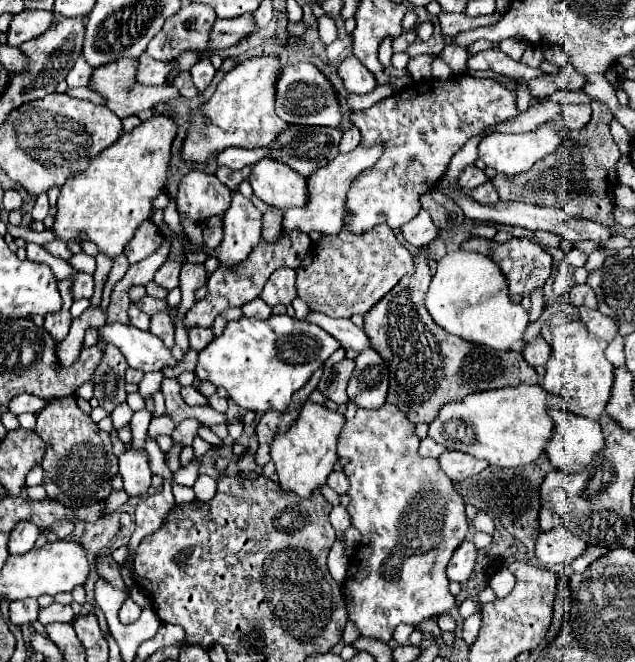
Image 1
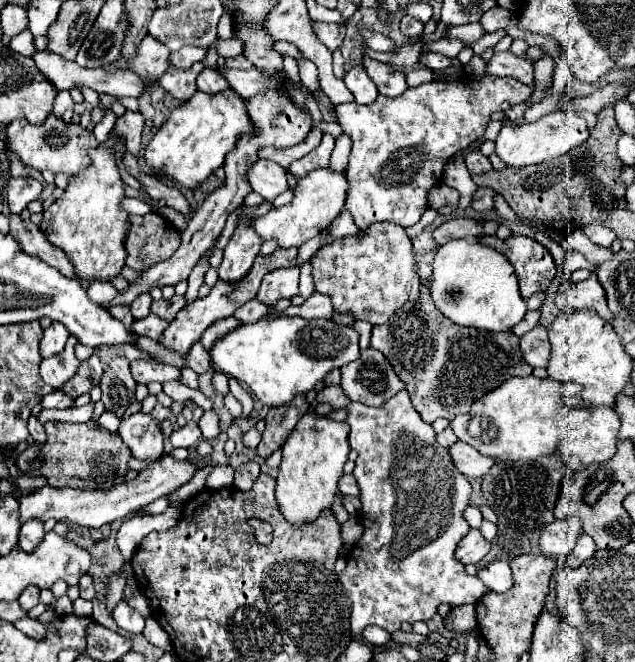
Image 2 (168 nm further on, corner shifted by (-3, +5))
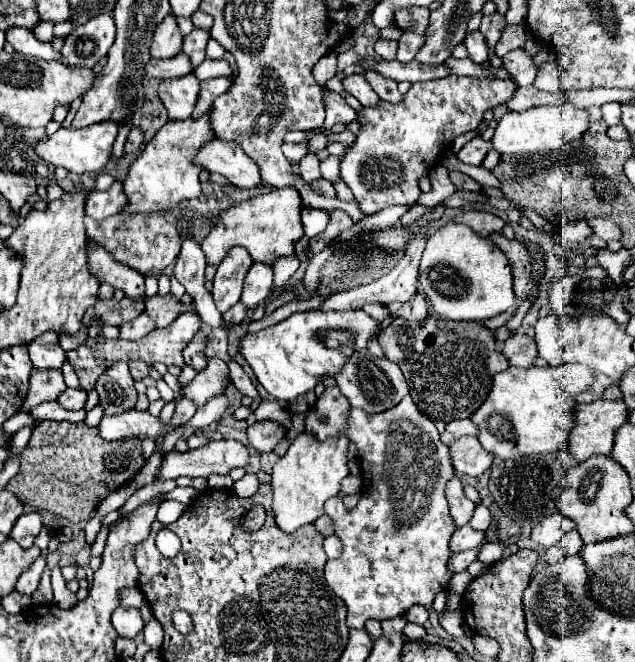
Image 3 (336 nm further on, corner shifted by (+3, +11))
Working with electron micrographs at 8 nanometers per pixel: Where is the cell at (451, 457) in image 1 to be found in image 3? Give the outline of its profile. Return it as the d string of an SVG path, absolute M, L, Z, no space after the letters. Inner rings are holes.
M461 436L449 448L455 472L465 476L481 476L493 462L493 454L487 452L475 436Z

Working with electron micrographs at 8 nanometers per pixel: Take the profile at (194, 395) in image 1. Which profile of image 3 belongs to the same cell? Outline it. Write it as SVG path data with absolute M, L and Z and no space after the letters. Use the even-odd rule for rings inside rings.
M129 360L129 372L131 372L131 376L135 378L135 380L143 380L145 376L149 376L149 370L151 370L153 366L149 366L149 364L145 364L145 362L141 362L141 360Z

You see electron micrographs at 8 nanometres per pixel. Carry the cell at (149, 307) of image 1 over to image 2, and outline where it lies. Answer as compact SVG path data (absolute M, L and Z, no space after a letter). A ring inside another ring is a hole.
M173 296L173 298L169 298L169 300L153 302L151 312L153 312L153 314L157 314L159 318L163 318L163 320L171 322L171 320L177 316L177 312L179 312L185 304L187 304L185 296Z

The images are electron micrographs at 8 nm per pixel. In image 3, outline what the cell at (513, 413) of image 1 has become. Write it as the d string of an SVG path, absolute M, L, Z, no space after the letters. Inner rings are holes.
M563 364L557 368L517 368L509 366L507 370L499 372L493 376L493 386L485 398L485 404L473 412L471 422L477 424L479 436L477 440L487 448L487 452L499 456L499 458L521 458L521 456L531 456L531 454L547 454L547 452L557 452L559 448L565 446L569 432L573 428L573 408L575 408L575 394L587 390L591 384L593 376L589 368L583 364Z

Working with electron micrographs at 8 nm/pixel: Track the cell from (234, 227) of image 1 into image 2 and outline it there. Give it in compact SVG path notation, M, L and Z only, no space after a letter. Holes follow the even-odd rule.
M251 220L239 222L235 234L231 236L231 240L225 248L225 258L219 268L219 278L223 282L235 284L241 278L245 278L259 254L261 238L257 236L257 232L253 232L249 222Z

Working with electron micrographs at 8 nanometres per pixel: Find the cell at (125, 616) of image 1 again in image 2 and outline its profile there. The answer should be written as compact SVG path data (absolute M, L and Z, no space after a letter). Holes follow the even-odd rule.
M119 602L115 608L113 608L113 620L117 622L117 626L121 630L125 630L127 634L141 634L143 628L145 628L145 618L135 612L129 604L125 602Z

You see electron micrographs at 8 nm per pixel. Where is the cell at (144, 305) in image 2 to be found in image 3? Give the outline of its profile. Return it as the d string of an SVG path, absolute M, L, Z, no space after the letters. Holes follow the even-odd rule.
M89 240L89 268L95 276L101 280L109 282L115 288L121 288L127 298L139 300L145 296L145 286L143 286L143 276L127 266L117 264L99 244Z

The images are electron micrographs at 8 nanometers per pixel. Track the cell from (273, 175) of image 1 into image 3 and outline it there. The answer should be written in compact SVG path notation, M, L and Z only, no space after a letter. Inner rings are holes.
M215 138L199 150L195 162L209 172L223 174L237 188L255 188L263 182L259 166L233 142Z

